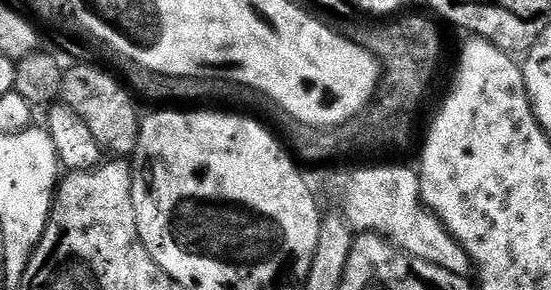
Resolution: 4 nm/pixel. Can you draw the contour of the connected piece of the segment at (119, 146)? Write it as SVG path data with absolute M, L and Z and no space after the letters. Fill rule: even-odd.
M79 63L63 74L61 101L73 111L77 111L77 115L81 115L85 127L89 127L89 132L93 139L97 139L104 154L111 153L107 155L123 159L134 154L137 147L141 112L139 113L138 107L135 106L136 98L129 92L128 86L116 77L110 77L105 70L98 69L95 65Z

